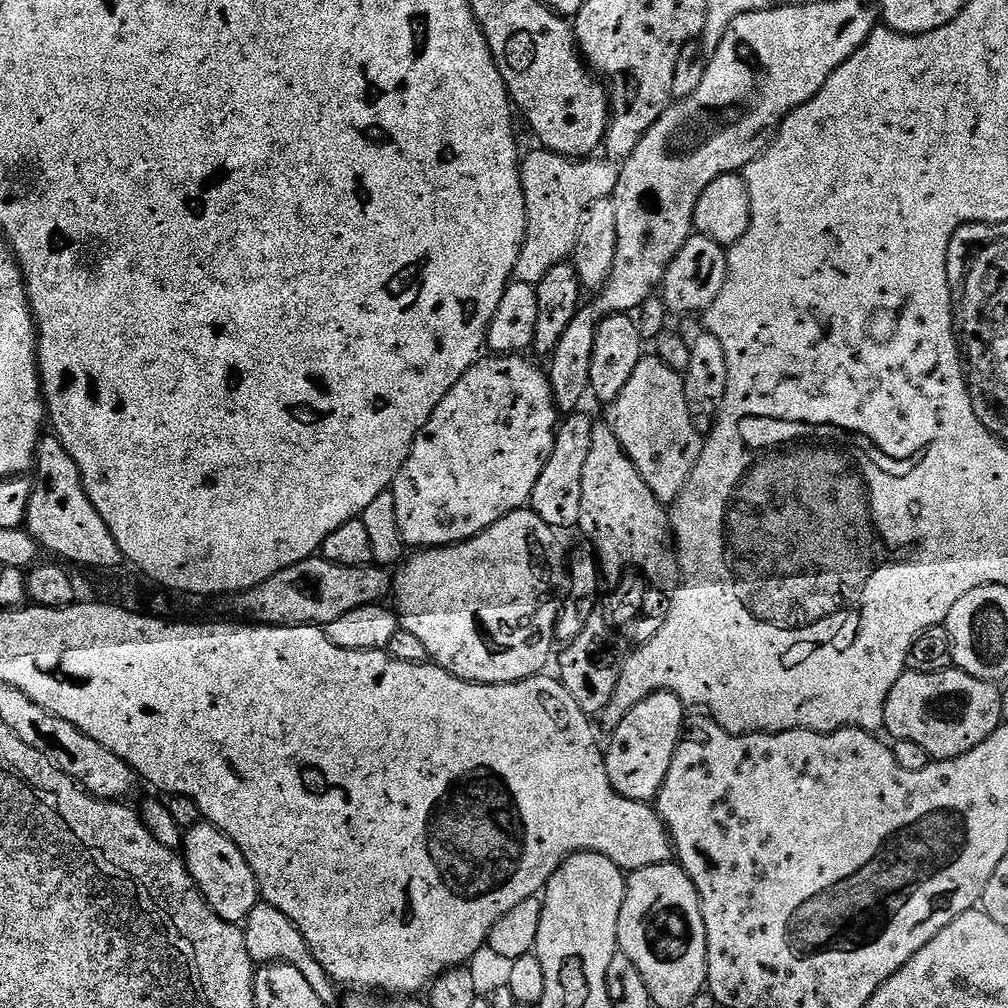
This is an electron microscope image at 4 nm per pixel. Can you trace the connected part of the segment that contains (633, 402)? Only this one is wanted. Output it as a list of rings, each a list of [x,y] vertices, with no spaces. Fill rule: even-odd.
[[[645,354],[638,362],[634,374],[630,374],[630,382],[626,382],[622,394],[618,394],[611,412],[610,423],[616,429],[616,437],[624,447],[624,453],[628,455],[630,462],[634,462],[638,474],[642,474],[646,486],[650,486],[650,490],[659,498],[661,504],[671,505],[680,497],[680,491],[686,486],[698,462],[700,451],[704,449],[702,433],[696,429],[690,418],[683,375],[670,370],[670,366],[666,366],[666,362],[662,362],[656,355]]]

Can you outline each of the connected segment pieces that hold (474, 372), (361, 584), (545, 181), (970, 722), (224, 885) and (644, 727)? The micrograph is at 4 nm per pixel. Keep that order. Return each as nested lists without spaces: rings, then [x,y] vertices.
[[[520,354],[485,355],[454,382],[454,390],[430,414],[430,422],[418,434],[390,489],[394,494],[394,510],[398,510],[398,530],[409,549],[460,544],[531,501],[538,474],[542,474],[542,466],[546,466],[554,450],[558,409],[547,371],[524,359],[528,358]]]
[[[313,558],[298,562],[298,566],[290,566],[274,578],[262,582],[245,592],[235,593],[231,597],[232,608],[240,616],[245,616],[245,621],[256,626],[275,626],[277,628],[296,628],[299,624],[313,626],[326,626],[334,622],[334,618],[342,618],[342,614],[350,614],[350,610],[358,610],[358,606],[379,604],[389,599],[394,588],[394,576],[389,569],[381,568],[375,563],[362,566],[342,566],[323,558]]]
[[[535,150],[520,162],[522,190],[526,198],[526,238],[514,277],[517,284],[540,284],[554,266],[565,263],[573,255],[579,230],[588,210],[599,199],[611,197],[618,186],[620,169],[611,159],[585,158],[571,160],[556,152]]]
[[[953,666],[946,672],[938,674],[922,674],[921,672],[905,671],[904,675],[894,682],[894,690],[886,698],[883,731],[892,735],[893,741],[905,740],[918,742],[928,752],[933,761],[952,760],[955,756],[974,750],[1002,723],[1001,689],[991,680],[979,680],[968,672],[962,672]]]
[[[201,822],[187,829],[182,836],[182,859],[200,892],[226,922],[240,926],[258,903],[256,879],[238,846],[213,824]]]
[[[655,692],[650,694],[642,702],[638,702],[627,714],[620,719],[619,724],[615,725],[611,729],[612,731],[612,741],[606,744],[606,751],[604,754],[604,761],[606,762],[606,770],[610,774],[610,786],[614,786],[614,790],[618,790],[620,796],[625,796],[631,800],[642,800],[645,802],[655,801],[656,796],[662,790],[662,784],[666,782],[666,774],[670,774],[670,762],[674,762],[674,750],[678,750],[680,745],[680,737],[686,728],[686,715],[684,716],[684,711],[686,711],[686,705],[683,700],[679,700],[672,692]]]

